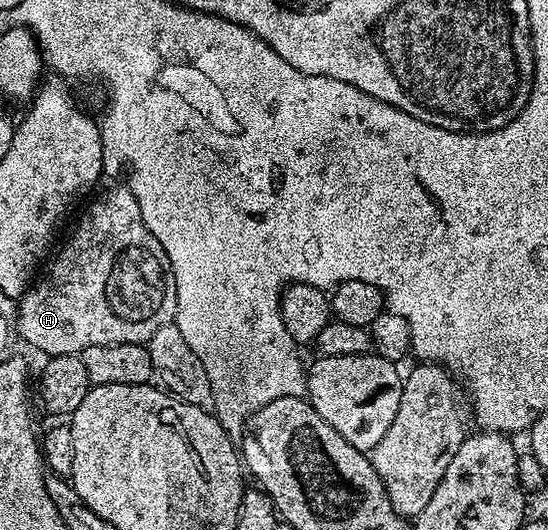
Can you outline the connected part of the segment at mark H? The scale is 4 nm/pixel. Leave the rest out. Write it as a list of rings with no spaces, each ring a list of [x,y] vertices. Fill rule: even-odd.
[[[128,188],[122,190],[110,190],[107,194],[102,194],[82,215],[78,218],[78,223],[74,226],[74,231],[70,234],[70,239],[62,246],[62,251],[49,259],[48,265],[45,267],[46,275],[42,279],[39,277],[37,281],[31,285],[30,289],[22,295],[16,306],[16,334],[23,338],[30,346],[35,346],[40,353],[45,356],[53,356],[56,354],[76,354],[81,355],[84,348],[92,348],[93,346],[107,346],[108,344],[132,344],[140,342],[149,343],[152,332],[156,332],[156,328],[164,328],[174,322],[174,313],[176,312],[176,276],[172,276],[172,264],[168,260],[168,256],[164,252],[164,248],[160,244],[160,240],[156,240],[156,236],[152,236],[152,232],[148,232],[148,228],[142,223],[140,216],[140,204],[136,204],[136,196],[132,196],[132,192]]]

